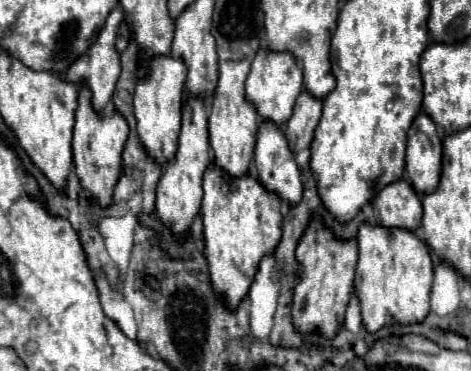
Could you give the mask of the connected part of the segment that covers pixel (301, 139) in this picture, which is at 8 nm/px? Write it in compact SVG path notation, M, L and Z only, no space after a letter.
M302 89L292 111L292 119L288 119L284 129L290 149L294 153L298 153L300 149L312 143L312 135L316 131L316 123L320 121L320 115L322 115L322 99L314 97L308 89Z

